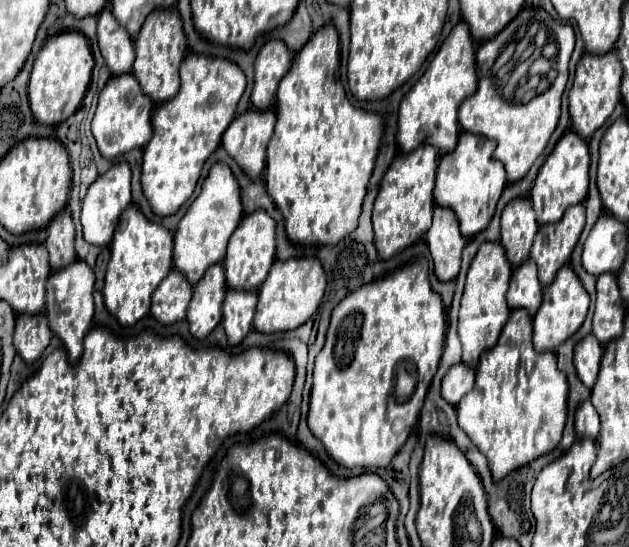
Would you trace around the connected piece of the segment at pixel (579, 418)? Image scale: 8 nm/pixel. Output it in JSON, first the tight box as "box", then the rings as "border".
{"box":[576,401,600,439],"border":[[[590,401],[582,403],[576,411],[576,437],[578,439],[596,439],[598,433],[600,433],[600,419],[598,419],[598,413],[594,411],[594,405]]]}

